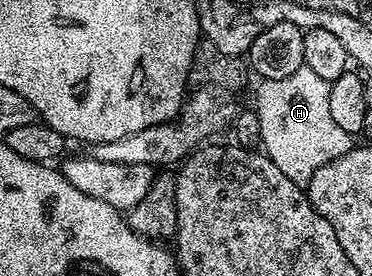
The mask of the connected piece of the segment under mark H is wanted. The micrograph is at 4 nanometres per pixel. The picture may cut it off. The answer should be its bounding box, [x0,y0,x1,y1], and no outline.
[255,65,354,186]

